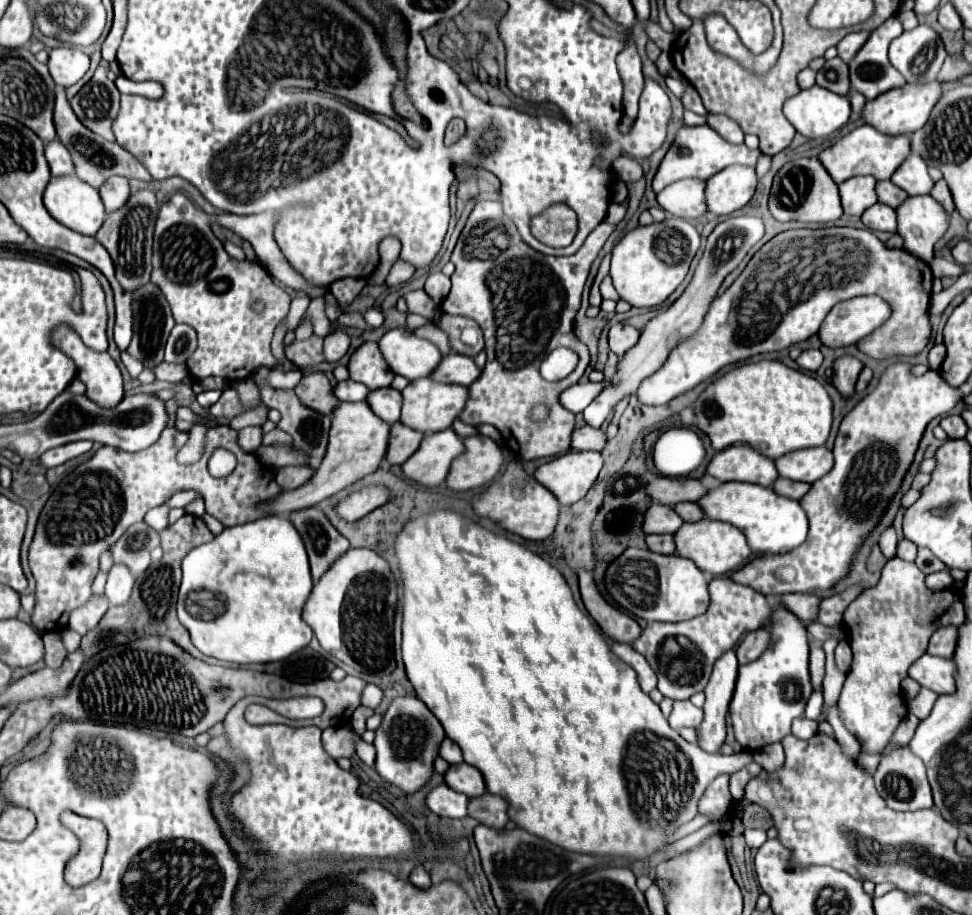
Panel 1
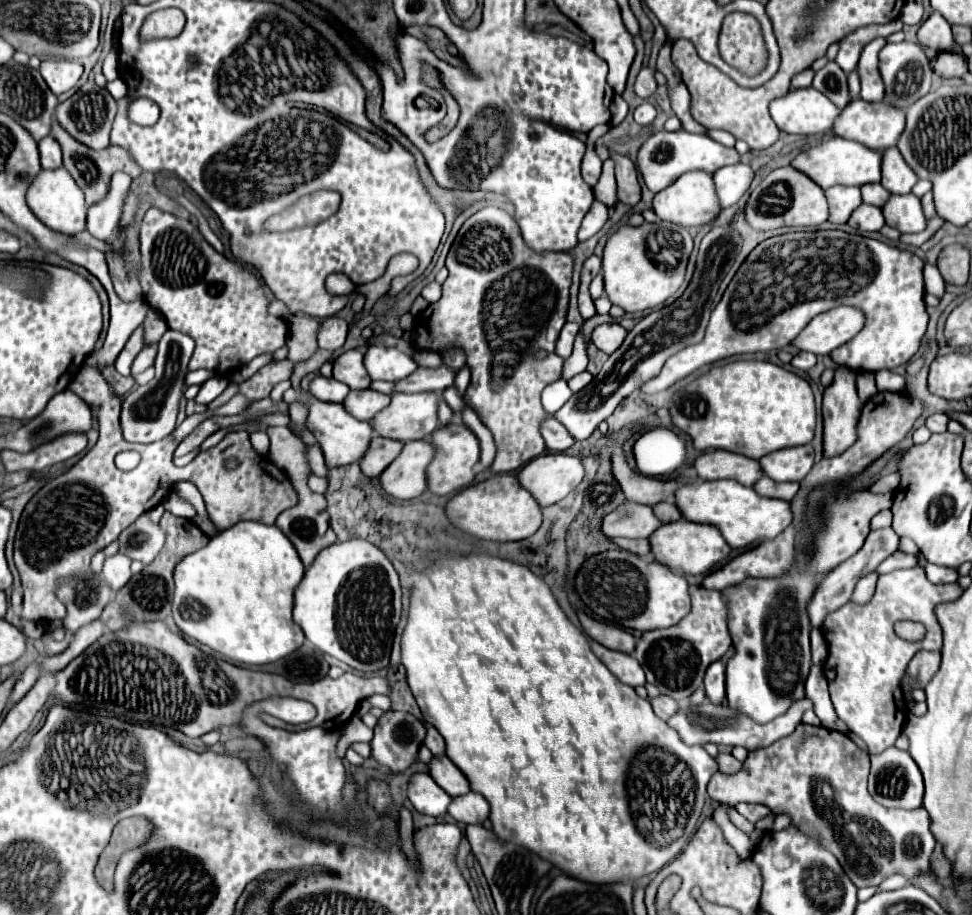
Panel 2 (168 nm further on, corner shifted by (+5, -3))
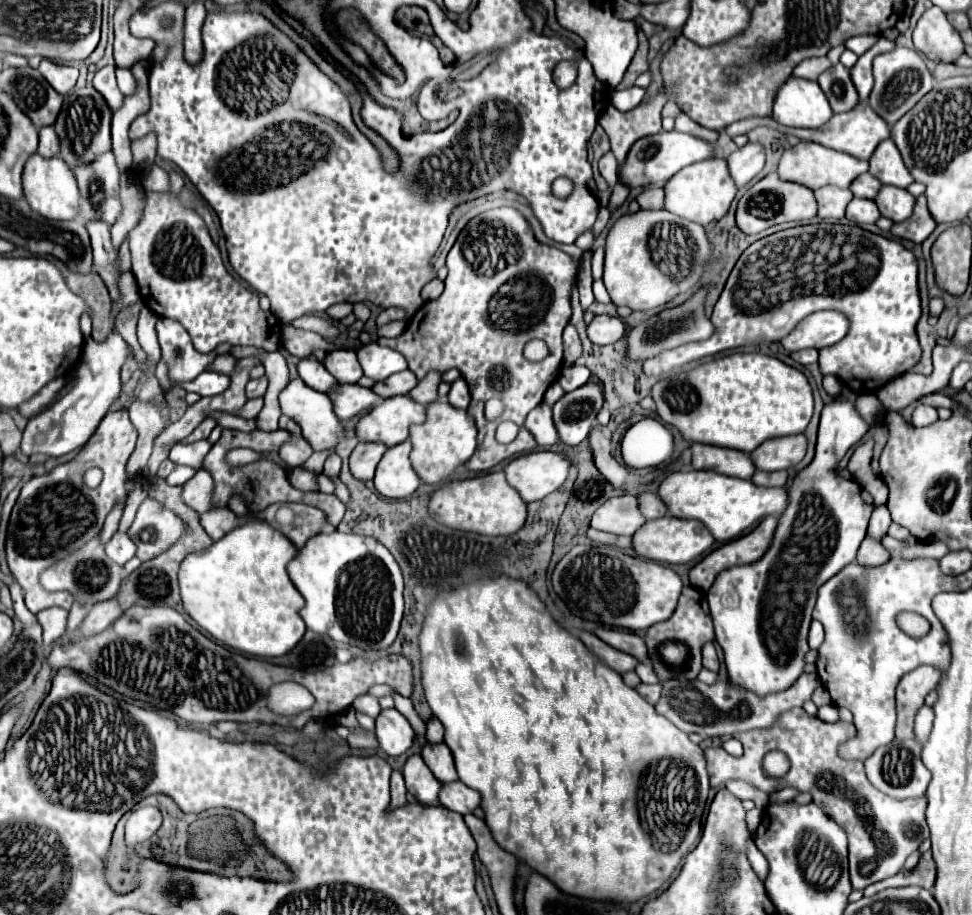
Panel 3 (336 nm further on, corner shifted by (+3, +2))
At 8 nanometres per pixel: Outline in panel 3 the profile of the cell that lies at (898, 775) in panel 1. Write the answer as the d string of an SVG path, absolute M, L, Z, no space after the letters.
M894 740L888 746L880 746L866 762L866 776L876 786L880 792L904 800L904 798L918 798L924 796L928 782L930 782L930 772L920 760L920 742L916 740Z

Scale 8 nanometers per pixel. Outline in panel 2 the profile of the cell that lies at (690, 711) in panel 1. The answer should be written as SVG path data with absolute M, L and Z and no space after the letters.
M658 695L658 697L654 697L652 701L652 709L654 709L654 713L660 717L660 719L668 719L670 715L674 715L674 711L678 711L678 703L674 701L674 699L670 699L668 695Z

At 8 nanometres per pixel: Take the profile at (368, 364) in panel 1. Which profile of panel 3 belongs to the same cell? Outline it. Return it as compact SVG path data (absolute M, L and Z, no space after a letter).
M354 350L328 352L324 366L340 384L354 384L362 378L362 366Z

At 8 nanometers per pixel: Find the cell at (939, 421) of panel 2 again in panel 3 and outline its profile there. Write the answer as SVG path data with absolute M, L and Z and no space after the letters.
M920 404L920 406L914 410L914 414L912 414L912 424L914 424L914 426L928 426L928 424L932 424L932 422L936 422L936 420L938 420L936 408L926 406L926 404Z

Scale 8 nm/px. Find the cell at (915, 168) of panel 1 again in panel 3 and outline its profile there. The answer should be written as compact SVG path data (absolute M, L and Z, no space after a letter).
M890 138L880 142L880 146L874 150L870 158L870 172L882 184L892 184L898 188L908 188L914 182L912 174L900 158L900 152L896 150L896 144Z

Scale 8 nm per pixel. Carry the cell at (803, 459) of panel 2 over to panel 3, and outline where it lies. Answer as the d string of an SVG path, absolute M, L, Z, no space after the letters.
M796 434L788 438L776 438L770 442L760 444L752 454L752 462L758 470L776 472L776 470L788 470L796 466L806 454L806 436Z

